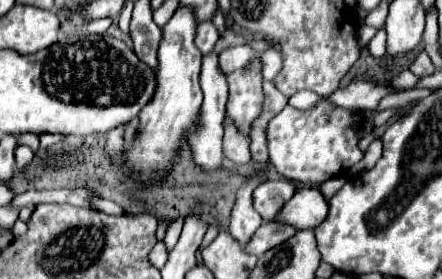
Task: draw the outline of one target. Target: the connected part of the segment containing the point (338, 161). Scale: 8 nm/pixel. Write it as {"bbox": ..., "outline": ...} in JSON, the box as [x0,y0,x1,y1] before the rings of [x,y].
{"bbox":[267,102,363,184],"outline":[[[319,102],[311,110],[297,110],[285,106],[267,126],[269,160],[281,176],[301,184],[321,184],[341,172],[347,172],[363,158],[357,146],[357,130],[361,116],[355,110]]]}

